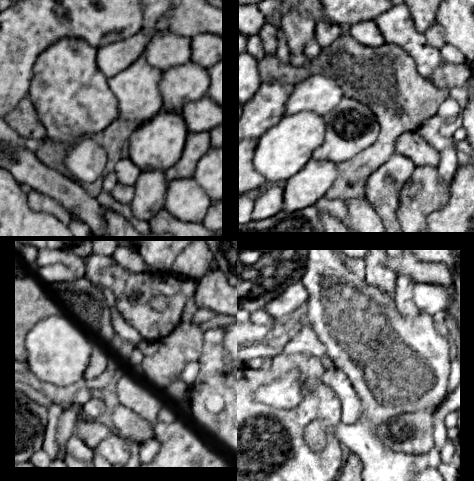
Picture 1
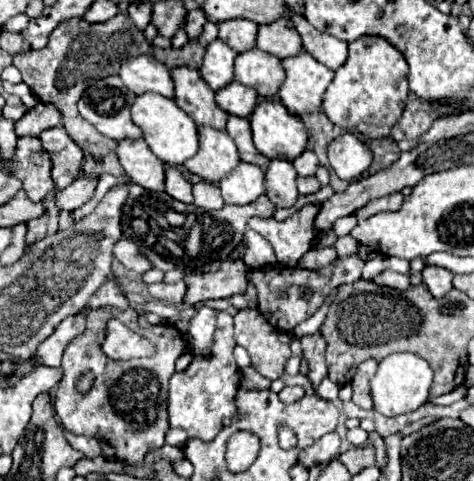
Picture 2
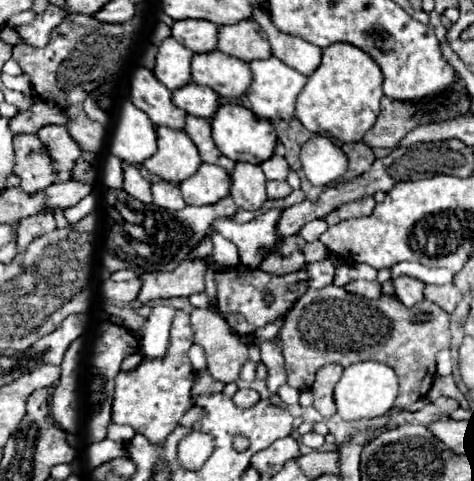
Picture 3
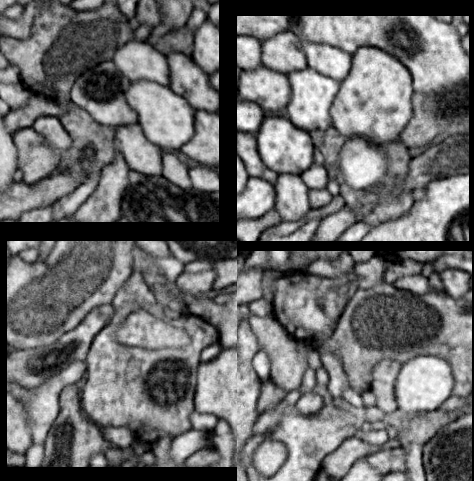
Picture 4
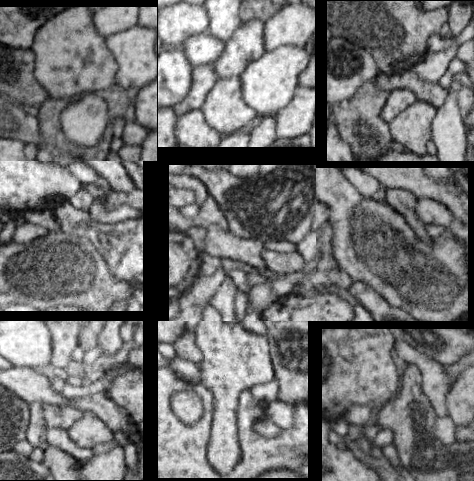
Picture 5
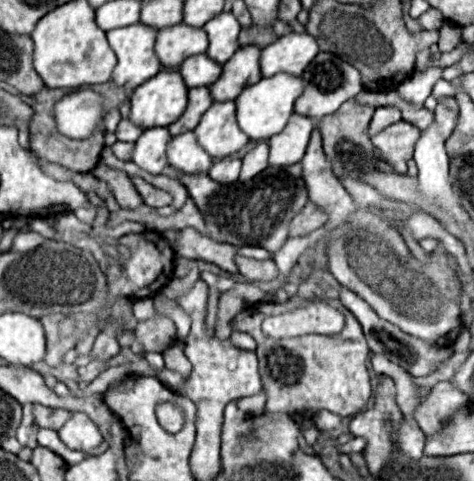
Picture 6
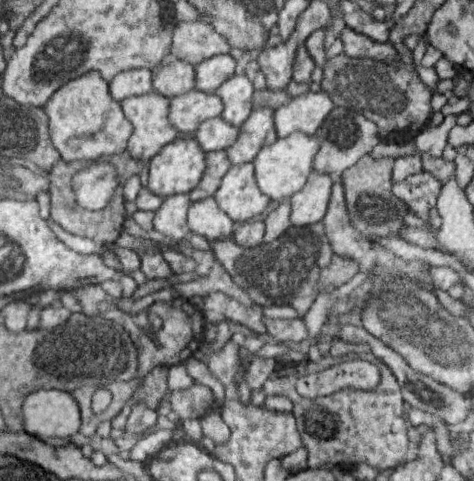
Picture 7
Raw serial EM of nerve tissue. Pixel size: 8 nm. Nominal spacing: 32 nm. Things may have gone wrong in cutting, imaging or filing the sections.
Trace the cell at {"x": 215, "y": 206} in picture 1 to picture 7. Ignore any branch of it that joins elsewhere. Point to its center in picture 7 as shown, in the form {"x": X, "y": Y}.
{"x": 250, "y": 235}

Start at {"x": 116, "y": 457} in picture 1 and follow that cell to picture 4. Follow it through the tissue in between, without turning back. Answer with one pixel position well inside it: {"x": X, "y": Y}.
{"x": 363, "y": 476}

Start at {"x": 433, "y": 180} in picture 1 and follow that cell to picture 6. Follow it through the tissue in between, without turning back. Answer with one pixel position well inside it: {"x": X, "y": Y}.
{"x": 395, "y": 143}

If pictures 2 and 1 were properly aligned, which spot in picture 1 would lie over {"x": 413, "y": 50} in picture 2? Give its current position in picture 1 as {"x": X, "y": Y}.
{"x": 29, "y": 50}

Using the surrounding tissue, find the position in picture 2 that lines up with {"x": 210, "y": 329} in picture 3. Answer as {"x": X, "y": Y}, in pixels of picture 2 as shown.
{"x": 253, "y": 327}

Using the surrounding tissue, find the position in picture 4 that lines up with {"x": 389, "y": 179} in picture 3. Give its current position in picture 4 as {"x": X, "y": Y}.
{"x": 425, "y": 178}

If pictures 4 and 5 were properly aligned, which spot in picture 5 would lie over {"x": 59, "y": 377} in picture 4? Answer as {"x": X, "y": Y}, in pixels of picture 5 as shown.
{"x": 419, "y": 354}

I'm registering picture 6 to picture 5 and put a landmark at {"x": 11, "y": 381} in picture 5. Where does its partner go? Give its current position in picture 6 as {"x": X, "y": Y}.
{"x": 4, "y": 379}

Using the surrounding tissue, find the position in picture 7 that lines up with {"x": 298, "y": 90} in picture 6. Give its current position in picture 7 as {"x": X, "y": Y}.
{"x": 317, "y": 147}

